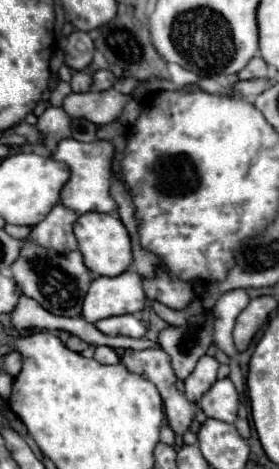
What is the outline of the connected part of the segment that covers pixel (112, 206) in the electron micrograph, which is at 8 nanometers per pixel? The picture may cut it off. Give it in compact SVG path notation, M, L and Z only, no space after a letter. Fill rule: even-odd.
M61 139L57 143L55 153L51 153L51 159L61 161L69 165L71 177L61 189L59 201L67 209L73 209L75 213L89 213L89 211L99 211L99 213L113 213L117 209L117 203L109 195L109 185L111 185L111 157L113 157L113 145L109 141L97 139L91 143L81 143L75 139Z

